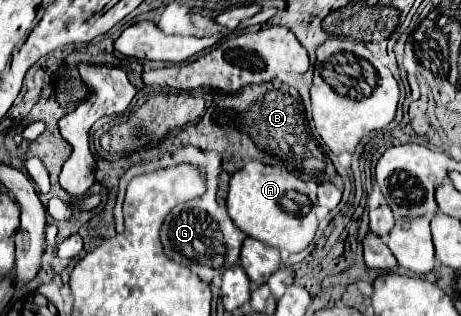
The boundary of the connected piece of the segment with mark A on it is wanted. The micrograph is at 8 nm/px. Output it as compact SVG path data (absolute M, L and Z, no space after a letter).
M249 161L241 171L237 171L231 177L227 195L227 211L243 233L277 249L287 249L289 253L299 253L313 241L317 231L315 203L317 197L313 187L285 169L261 161Z

